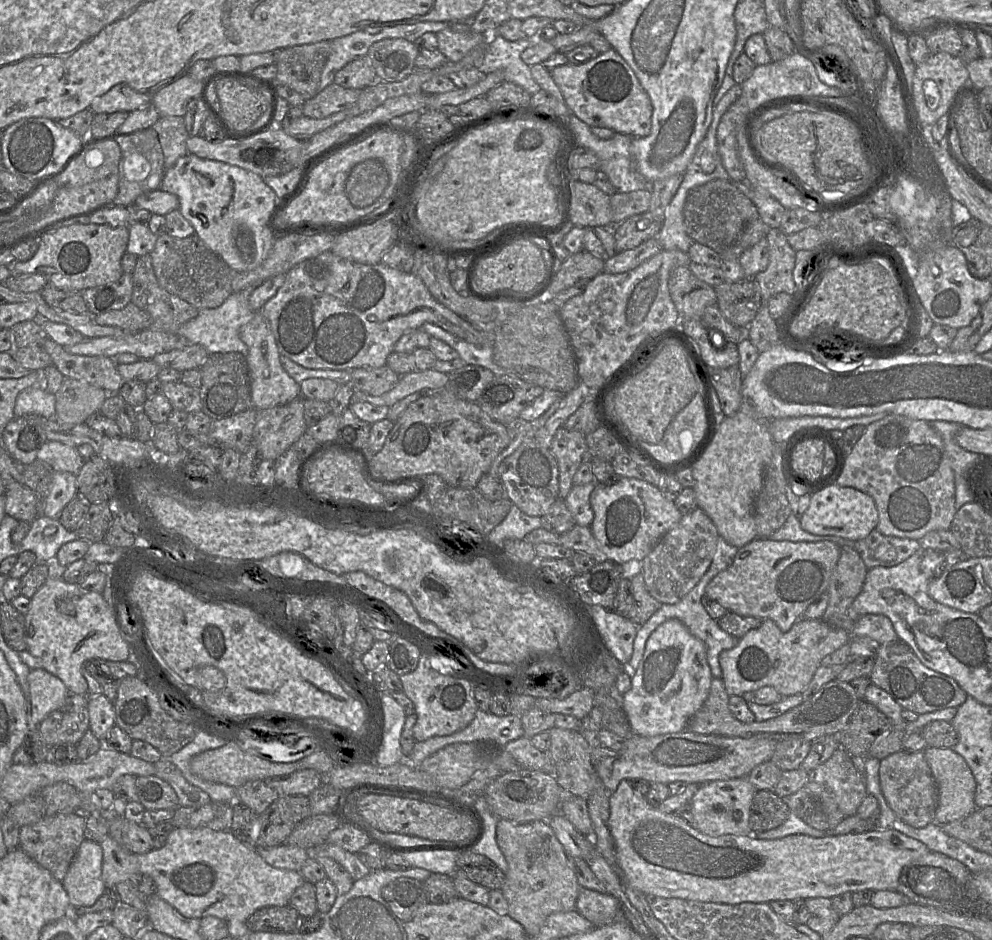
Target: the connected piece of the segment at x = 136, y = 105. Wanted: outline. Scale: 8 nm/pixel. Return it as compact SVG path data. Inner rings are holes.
M125 83L112 87L107 93L96 97L90 105L94 114L127 112L147 107L151 104L151 96L132 89Z

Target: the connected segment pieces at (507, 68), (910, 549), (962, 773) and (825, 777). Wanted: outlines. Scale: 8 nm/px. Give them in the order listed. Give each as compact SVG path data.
M499 34L487 35L485 54L478 68L485 74L501 71L504 81L519 85L534 95L541 87L533 79L530 66L521 59L522 52L533 42L528 38L509 41Z
M875 528L866 538L856 541L854 549L869 570L896 566L920 550L921 545L918 540L885 536Z
M927 747L925 758L938 788L938 805L934 822L943 825L972 814L976 809L976 780L965 759L953 749Z
M838 748L827 761L808 773L812 781L833 793L845 817L855 815L868 795L865 777L854 766L852 755L843 748Z

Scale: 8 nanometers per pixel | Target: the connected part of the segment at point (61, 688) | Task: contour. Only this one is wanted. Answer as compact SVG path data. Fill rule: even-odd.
M33 669L28 675L30 718L39 725L50 713L61 708L71 694L65 684L45 669Z

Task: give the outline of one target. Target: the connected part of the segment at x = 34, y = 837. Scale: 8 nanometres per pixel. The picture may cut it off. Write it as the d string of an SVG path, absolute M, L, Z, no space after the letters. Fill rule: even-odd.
M59 813L20 828L19 848L37 864L62 882L84 838L86 816L82 813Z

